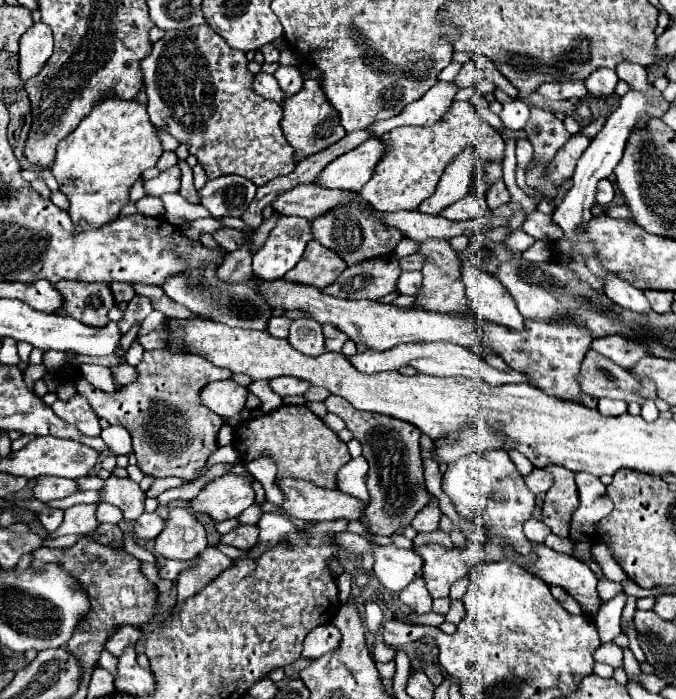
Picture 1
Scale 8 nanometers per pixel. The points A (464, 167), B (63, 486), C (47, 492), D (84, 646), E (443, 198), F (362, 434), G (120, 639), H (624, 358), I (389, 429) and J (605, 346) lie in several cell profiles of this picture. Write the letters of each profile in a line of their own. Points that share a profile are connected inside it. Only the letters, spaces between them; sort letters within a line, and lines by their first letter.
A E
B C
D
F I
G
H J

